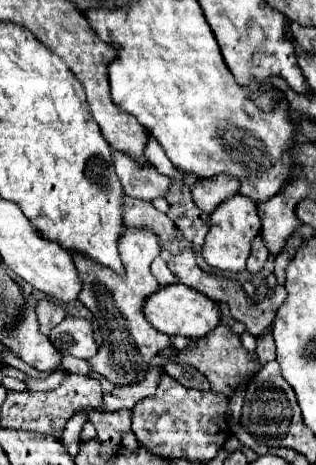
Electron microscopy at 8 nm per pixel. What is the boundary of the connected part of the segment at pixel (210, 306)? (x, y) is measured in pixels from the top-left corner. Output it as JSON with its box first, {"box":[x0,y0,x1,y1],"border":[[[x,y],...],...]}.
{"box":[144,283,222,339],"border":[[[182,283],[162,287],[152,297],[148,297],[146,303],[144,303],[144,315],[152,323],[152,327],[158,329],[160,333],[182,335],[182,337],[188,337],[188,339],[200,339],[200,337],[208,335],[222,321],[220,305],[216,301],[208,299],[206,295],[198,293],[196,289],[186,287]]]}

